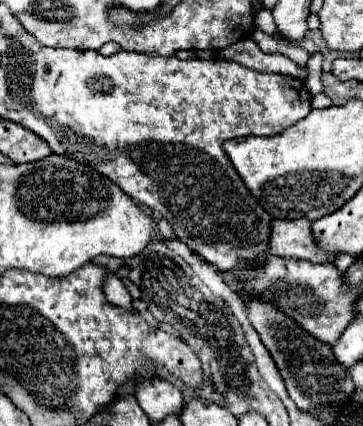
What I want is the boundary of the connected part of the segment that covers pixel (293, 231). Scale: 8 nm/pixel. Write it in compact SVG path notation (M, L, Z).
M273 220L271 222L271 254L301 258L315 264L335 262L339 254L321 250L311 232L309 220Z

